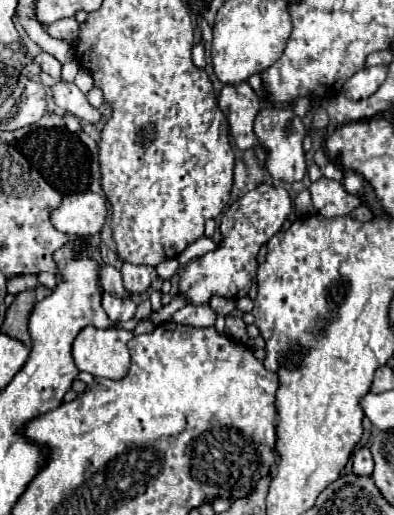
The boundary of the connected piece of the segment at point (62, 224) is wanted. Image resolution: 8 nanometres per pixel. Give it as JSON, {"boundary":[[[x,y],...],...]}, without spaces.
{"boundary":[[[95,192],[65,196],[61,206],[51,214],[51,222],[59,232],[75,236],[99,234],[107,220],[107,200]]]}

